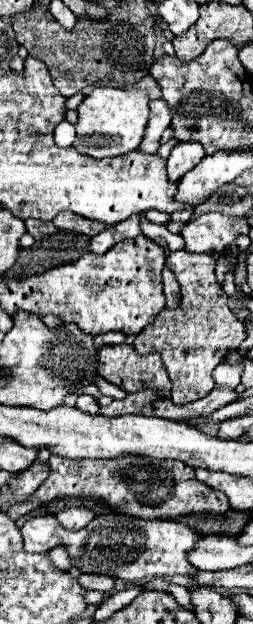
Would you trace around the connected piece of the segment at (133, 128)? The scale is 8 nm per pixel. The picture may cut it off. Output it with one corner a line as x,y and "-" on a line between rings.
97,87
93,89
83,103
79,105
79,121
75,125
77,137
73,147
95,159
103,157
117,157
135,151
141,141
149,121
149,95
141,89
111,89
111,87

